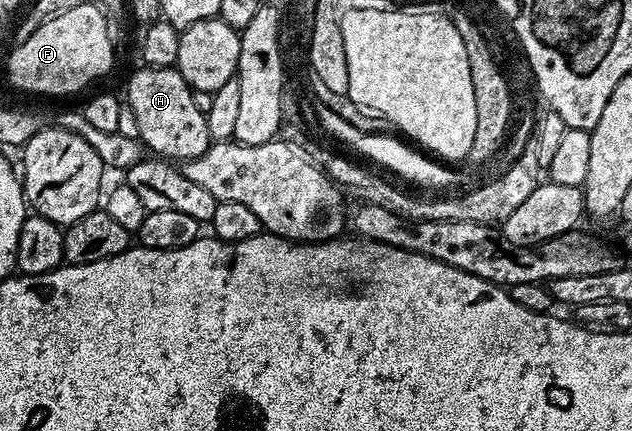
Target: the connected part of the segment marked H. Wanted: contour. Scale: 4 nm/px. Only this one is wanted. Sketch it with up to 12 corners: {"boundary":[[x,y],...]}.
{"boundary":[[142,66],[127,105],[142,144],[169,161],[211,140],[202,104],[173,67]]}

